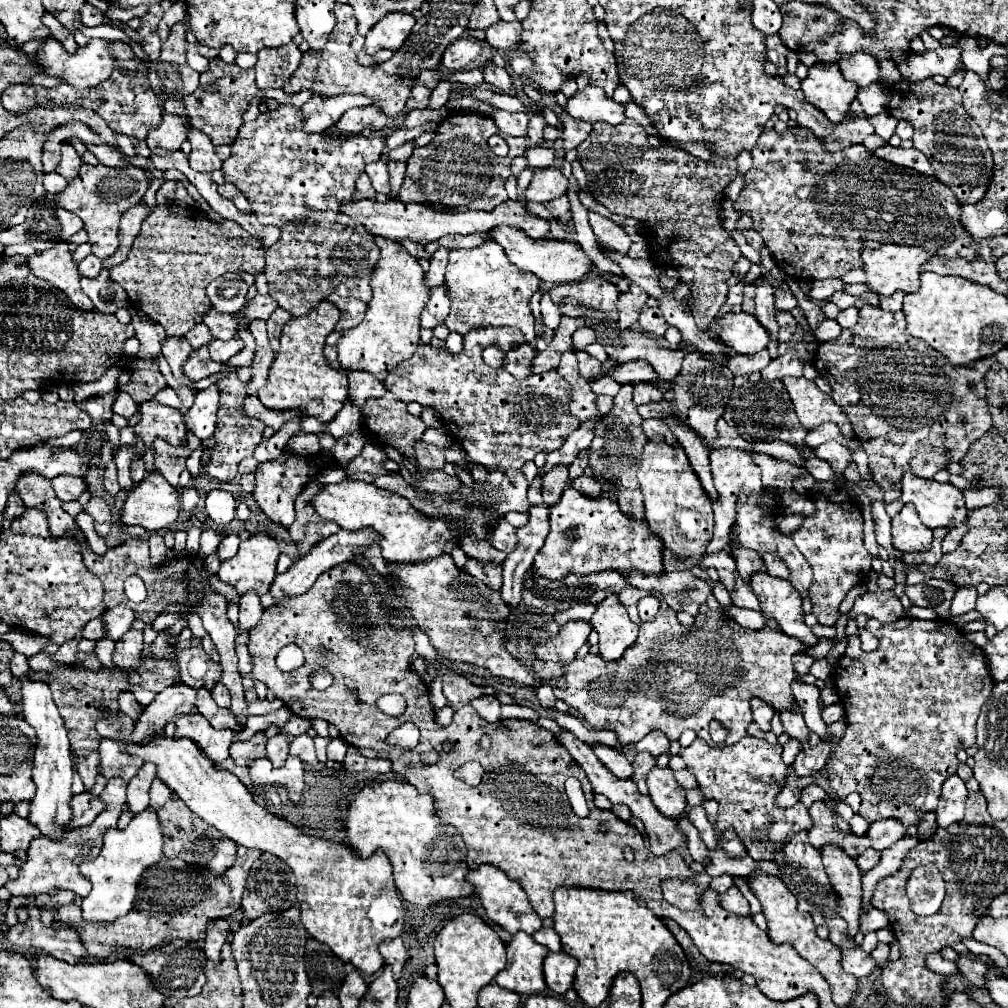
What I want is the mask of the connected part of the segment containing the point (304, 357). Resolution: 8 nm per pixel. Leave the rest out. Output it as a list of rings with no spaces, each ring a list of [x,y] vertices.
[[[319,302],[309,314],[301,318],[291,318],[281,332],[281,348],[277,358],[269,370],[269,380],[263,388],[259,388],[259,400],[273,410],[285,408],[311,408],[311,416],[319,418],[321,422],[333,420],[333,416],[343,408],[347,400],[347,374],[341,370],[333,370],[325,356],[325,338],[333,332],[339,320],[339,308],[331,302]]]

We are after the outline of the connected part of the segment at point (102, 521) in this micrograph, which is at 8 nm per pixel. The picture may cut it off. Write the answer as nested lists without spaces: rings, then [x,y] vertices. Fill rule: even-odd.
[[[99,496],[91,498],[89,504],[85,506],[85,512],[95,518],[95,528],[99,532],[99,536],[107,538],[109,530],[111,530],[111,508],[105,504],[105,500]]]

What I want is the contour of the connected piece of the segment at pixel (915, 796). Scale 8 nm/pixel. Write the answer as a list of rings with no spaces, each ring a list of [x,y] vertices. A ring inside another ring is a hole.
[[[905,616],[905,618],[899,618],[899,620],[891,622],[891,624],[879,624],[877,620],[871,618],[865,628],[879,640],[879,648],[875,652],[863,652],[861,646],[859,646],[859,636],[849,636],[845,654],[835,662],[835,688],[837,688],[837,696],[843,702],[843,708],[845,708],[845,724],[847,724],[847,728],[845,728],[845,736],[841,740],[841,744],[837,746],[837,750],[833,752],[833,756],[825,764],[827,780],[829,780],[829,786],[837,794],[839,800],[845,800],[847,794],[851,794],[851,792],[861,794],[861,816],[867,822],[875,822],[875,820],[883,820],[883,818],[897,818],[905,826],[913,826],[913,824],[919,824],[921,818],[927,812],[937,808],[937,800],[941,796],[941,784],[949,776],[953,776],[957,772],[957,766],[959,766],[959,760],[957,760],[955,752],[959,748],[967,750],[967,748],[975,746],[975,722],[977,722],[981,706],[989,698],[991,688],[993,688],[995,682],[993,682],[991,674],[989,674],[983,650],[979,646],[971,644],[965,638],[963,628],[959,628],[951,620],[945,620],[945,618],[917,620],[917,618]]]

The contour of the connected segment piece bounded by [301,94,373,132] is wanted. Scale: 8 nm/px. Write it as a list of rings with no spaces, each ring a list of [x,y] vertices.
[[[313,94],[303,104],[303,118],[305,118],[305,130],[307,132],[325,132],[329,126],[333,126],[349,108],[357,106],[369,106],[373,100],[361,94],[341,94],[323,98]]]

